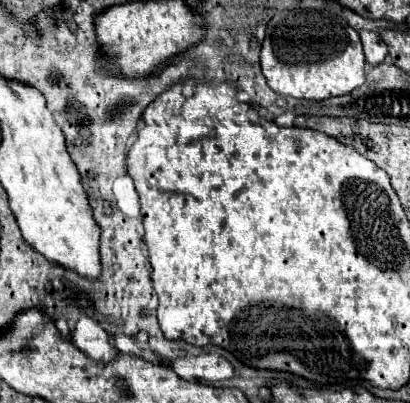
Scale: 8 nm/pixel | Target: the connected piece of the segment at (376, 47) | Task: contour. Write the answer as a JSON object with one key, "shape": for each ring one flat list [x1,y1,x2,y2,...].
{"shape":[[360,30,360,40,362,40,362,46,364,46,364,56,366,56,368,64,378,64,386,58,386,54,388,54,386,44,378,38,376,32]]}

